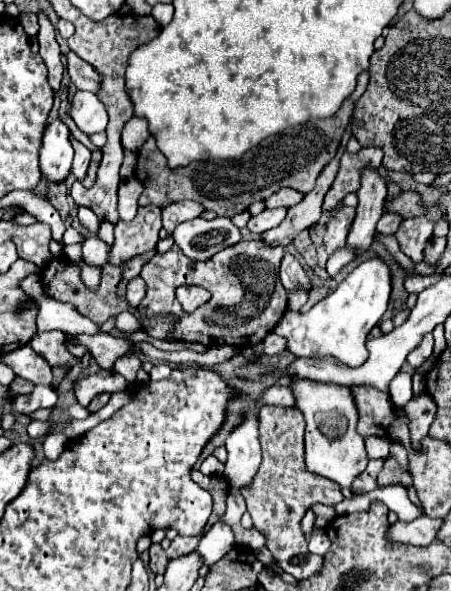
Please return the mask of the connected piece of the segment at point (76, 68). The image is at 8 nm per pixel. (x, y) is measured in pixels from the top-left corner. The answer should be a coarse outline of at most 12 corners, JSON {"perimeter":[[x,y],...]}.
{"perimeter":[[68,52],[66,70],[78,90],[98,94],[102,74],[76,52]]}

